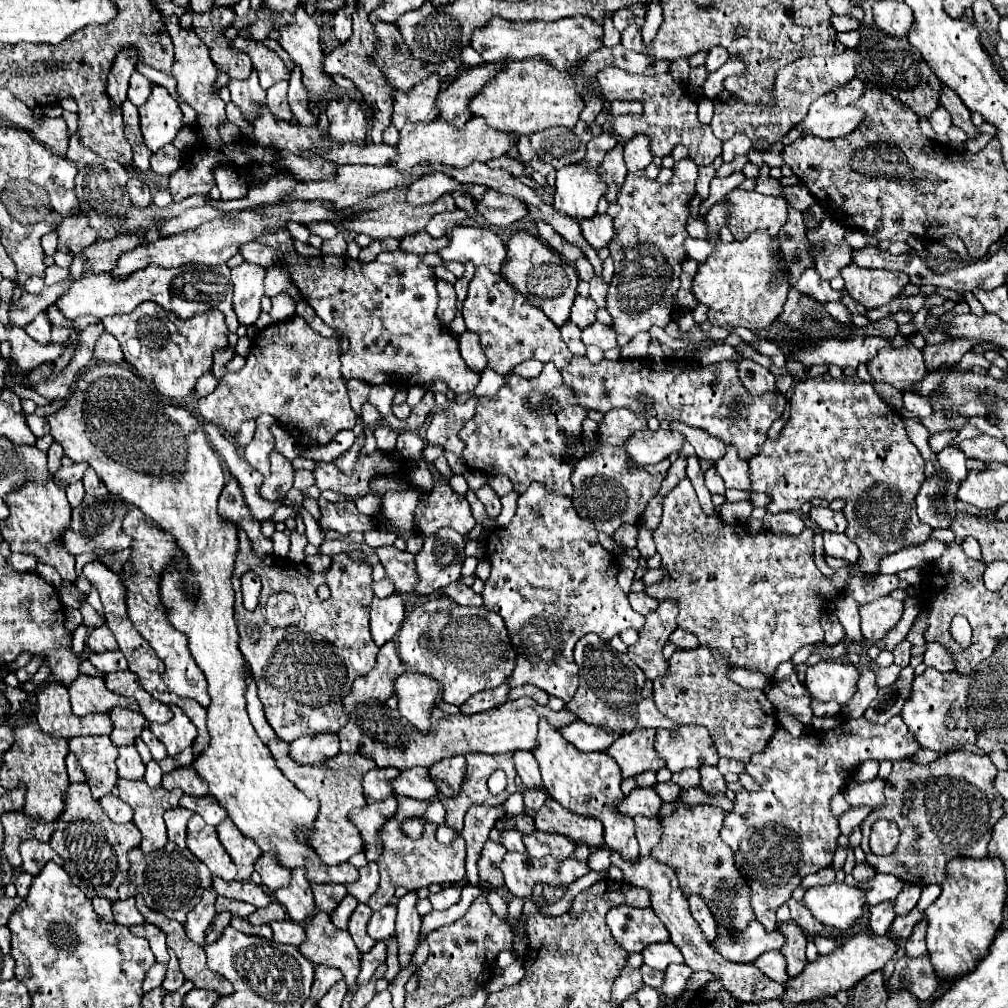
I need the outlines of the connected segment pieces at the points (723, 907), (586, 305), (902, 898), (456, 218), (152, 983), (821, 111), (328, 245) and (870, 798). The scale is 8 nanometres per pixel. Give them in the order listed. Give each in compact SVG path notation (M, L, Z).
M681 805L671 813L671 817L661 819L663 835L653 853L657 861L669 865L675 871L685 897L701 895L709 907L715 909L711 913L717 921L717 927L727 929L729 933L741 933L755 919L755 915L751 915L749 885L735 867L733 851L719 835L723 819L725 811L715 805Z
M575 297L575 303L571 307L571 323L575 323L579 329L585 329L587 325L595 323L597 305L591 297Z
M905 883L905 885L903 885L903 891L901 891L899 897L897 897L895 913L909 913L909 911L917 905L919 897L921 897L921 887Z
M457 209L453 212L444 212L437 214L429 221L425 230L435 238L443 237L446 235L446 229L449 225L461 225L465 223L467 219L467 213Z
M155 963L155 965L147 971L147 975L145 975L145 981L143 981L143 993L149 993L151 989L159 987L159 985L163 983L163 979L165 979L165 971L167 971L167 965Z
M827 93L827 95L819 97L819 101L811 103L807 117L803 117L803 121L799 125L795 125L795 129L791 129L785 137L781 137L781 143L791 145L793 141L797 141L805 135L813 135L819 139L845 137L847 133L857 129L857 125L861 123L863 117L865 117L865 113L861 109L855 109L853 105L839 107L839 105L835 105L835 97L831 97Z
M337 233L337 237L333 237L333 239L325 239L321 245L321 253L323 255L345 255L347 241L345 241L343 233Z
M875 777L869 783L849 783L845 789L845 799L851 807L861 807L861 805L869 805L869 807L879 807L883 805L883 779Z

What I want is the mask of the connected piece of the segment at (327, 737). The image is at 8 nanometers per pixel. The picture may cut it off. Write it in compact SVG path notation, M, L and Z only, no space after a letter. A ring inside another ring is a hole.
M319 733L315 737L299 737L291 743L291 757L299 763L315 765L339 753L339 739L335 733Z

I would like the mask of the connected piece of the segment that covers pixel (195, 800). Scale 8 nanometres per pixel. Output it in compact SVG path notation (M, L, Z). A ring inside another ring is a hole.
M183 795L181 801L179 801L179 805L185 807L185 809L191 809L197 815L201 815L213 827L217 827L227 817L227 811L223 807L219 807L217 801L215 801L215 797L211 797L211 795L203 795L203 797Z

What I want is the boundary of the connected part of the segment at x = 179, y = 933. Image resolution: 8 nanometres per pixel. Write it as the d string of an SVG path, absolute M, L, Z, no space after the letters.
M139 895L135 897L135 901L137 901L137 909L145 917L145 921L157 925L167 935L167 947L175 951L185 979L193 981L193 985L199 989L215 989L221 995L233 993L233 985L225 977L219 977L219 973L213 973L211 969L207 969L205 951L187 937L185 927L181 923L165 917L163 913L151 911Z

